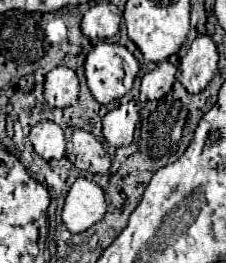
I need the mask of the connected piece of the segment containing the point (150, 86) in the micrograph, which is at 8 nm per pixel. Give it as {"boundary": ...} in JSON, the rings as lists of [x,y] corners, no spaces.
{"boundary":[[[163,60],[157,64],[155,70],[147,72],[143,76],[143,82],[141,82],[141,100],[147,102],[147,100],[157,100],[157,98],[163,98],[171,86],[173,86],[173,80],[175,80],[175,72],[177,68],[169,62],[169,60]]]}

